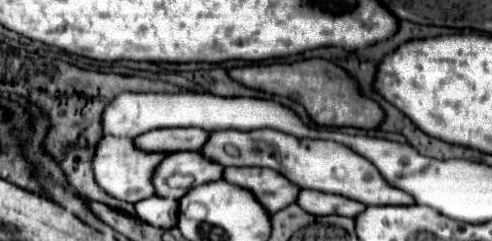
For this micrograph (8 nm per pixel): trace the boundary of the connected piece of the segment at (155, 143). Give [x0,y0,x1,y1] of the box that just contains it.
[136,128,210,152]

